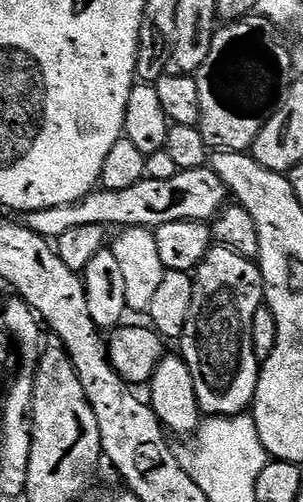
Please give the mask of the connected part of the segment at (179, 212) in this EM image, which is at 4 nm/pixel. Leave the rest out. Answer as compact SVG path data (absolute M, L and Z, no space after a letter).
M206 166L201 169L178 171L173 178L167 180L145 177L137 184L133 184L133 188L120 190L96 188L85 195L80 202L70 202L44 210L26 211L21 221L24 226L28 226L33 232L48 240L58 240L72 228L85 228L85 224L104 228L145 226L154 230L169 223L210 223L227 204L228 198L227 186L211 167Z

